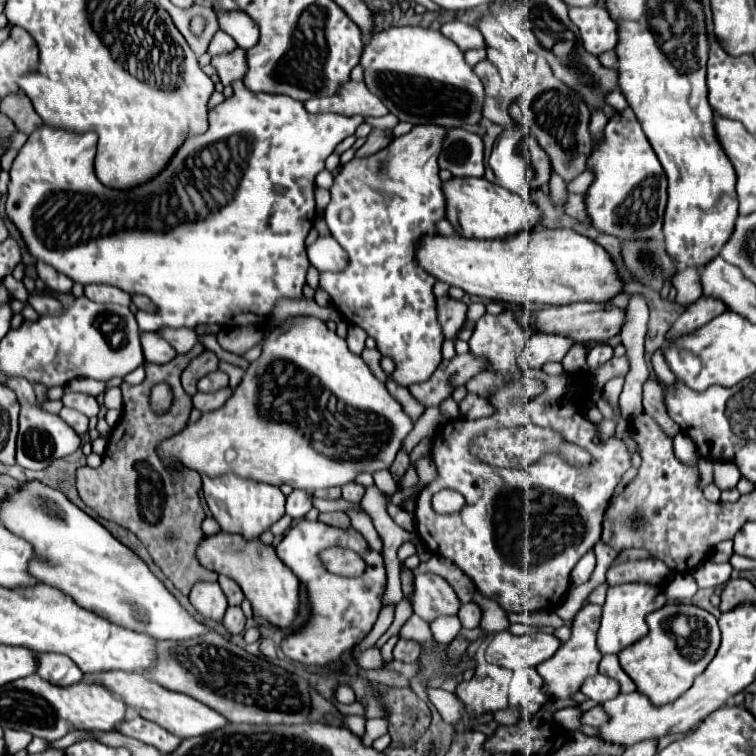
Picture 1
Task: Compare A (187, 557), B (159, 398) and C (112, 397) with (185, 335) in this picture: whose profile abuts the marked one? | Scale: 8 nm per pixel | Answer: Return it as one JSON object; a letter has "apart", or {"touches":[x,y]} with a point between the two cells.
{"A":{"touches":[188,351]},"B":"apart","C":"apart"}

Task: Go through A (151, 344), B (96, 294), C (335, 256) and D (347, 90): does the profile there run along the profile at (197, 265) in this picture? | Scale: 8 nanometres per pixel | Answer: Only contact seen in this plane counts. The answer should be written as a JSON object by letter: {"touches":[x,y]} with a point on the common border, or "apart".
{"A":{"touches":[148,331]},"B":{"touches":[110,284]},"C":{"touches":[307,257]},"D":{"touches":[319,112]}}

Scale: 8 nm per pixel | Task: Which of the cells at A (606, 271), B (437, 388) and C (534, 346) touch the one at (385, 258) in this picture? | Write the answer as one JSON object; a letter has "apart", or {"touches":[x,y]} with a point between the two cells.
{"A":{"touches":[418,260]},"B":{"touches":[429,377]},"C":"apart"}

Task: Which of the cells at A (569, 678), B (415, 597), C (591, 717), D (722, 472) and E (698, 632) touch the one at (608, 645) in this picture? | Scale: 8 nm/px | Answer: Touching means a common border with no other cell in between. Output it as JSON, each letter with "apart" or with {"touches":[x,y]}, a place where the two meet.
{"A":{"touches":[597,633]},"B":"apart","C":"apart","D":"apart","E":{"touches":[647,627]}}

